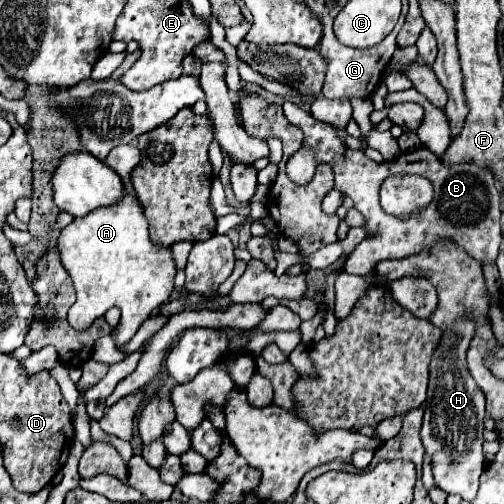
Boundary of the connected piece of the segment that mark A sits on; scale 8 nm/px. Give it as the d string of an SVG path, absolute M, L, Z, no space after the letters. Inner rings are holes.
M121 144L109 152L105 164L113 168L125 182L127 196L113 208L99 208L85 218L75 218L63 228L59 238L61 262L73 280L77 294L75 304L69 308L69 324L75 330L87 330L93 320L105 316L113 306L121 310L120 322L115 337L117 346L125 346L141 322L151 316L173 292L175 262L169 248L157 248L149 238L149 224L143 216L141 204L131 196L131 170L139 164L139 148L133 144Z

